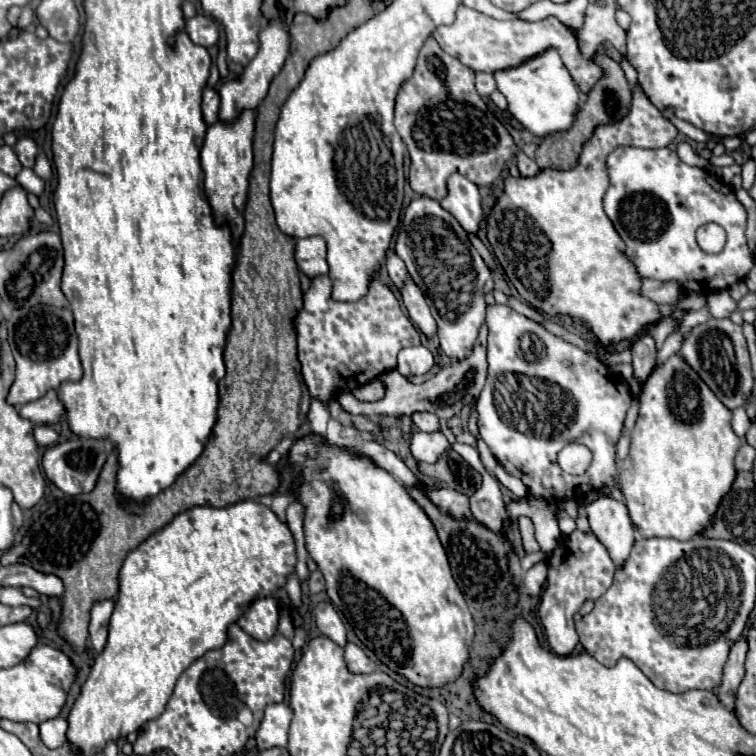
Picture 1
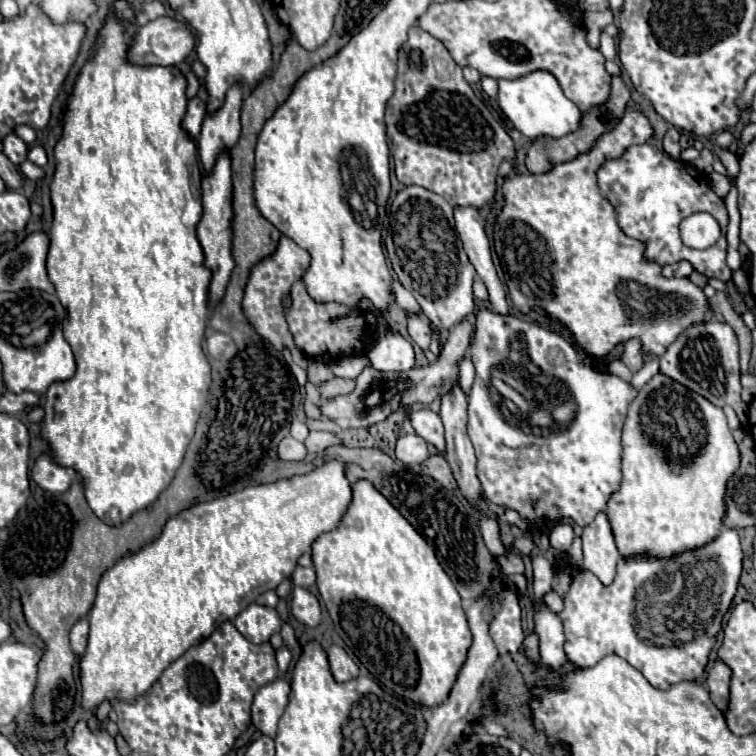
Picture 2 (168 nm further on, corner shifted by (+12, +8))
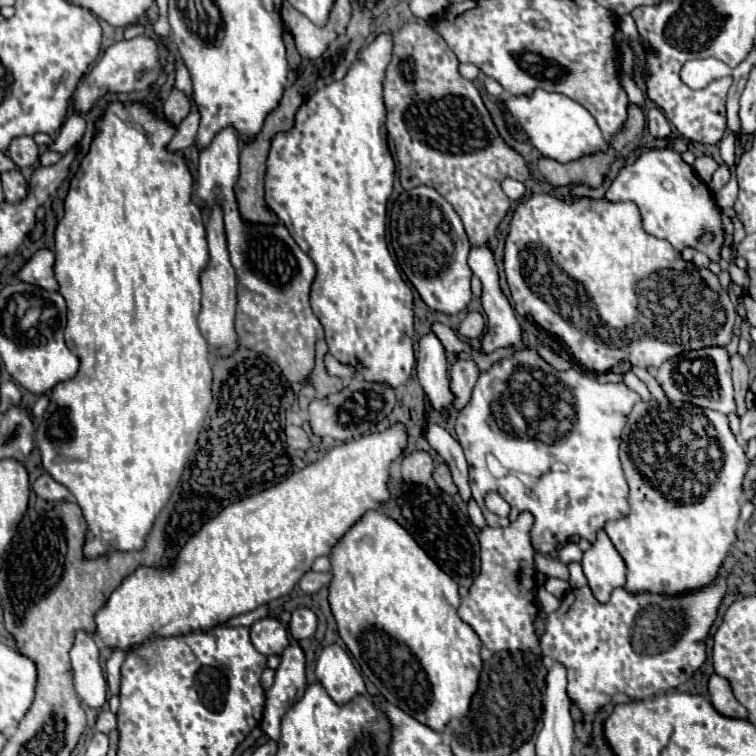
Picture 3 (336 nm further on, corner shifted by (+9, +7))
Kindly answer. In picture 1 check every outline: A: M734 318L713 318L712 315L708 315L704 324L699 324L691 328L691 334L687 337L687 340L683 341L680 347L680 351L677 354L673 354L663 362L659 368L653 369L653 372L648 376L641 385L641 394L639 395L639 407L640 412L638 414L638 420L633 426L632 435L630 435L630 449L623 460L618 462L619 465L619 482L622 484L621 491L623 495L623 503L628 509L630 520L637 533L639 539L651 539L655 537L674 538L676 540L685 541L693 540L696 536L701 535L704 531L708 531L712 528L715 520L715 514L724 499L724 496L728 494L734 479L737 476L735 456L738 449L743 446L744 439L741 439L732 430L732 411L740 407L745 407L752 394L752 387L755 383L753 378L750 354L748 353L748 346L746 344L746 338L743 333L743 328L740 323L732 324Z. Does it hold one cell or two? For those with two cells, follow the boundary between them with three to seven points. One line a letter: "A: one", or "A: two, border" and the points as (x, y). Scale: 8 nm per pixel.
A: two, border (679, 352), (680, 358), (731, 411)

